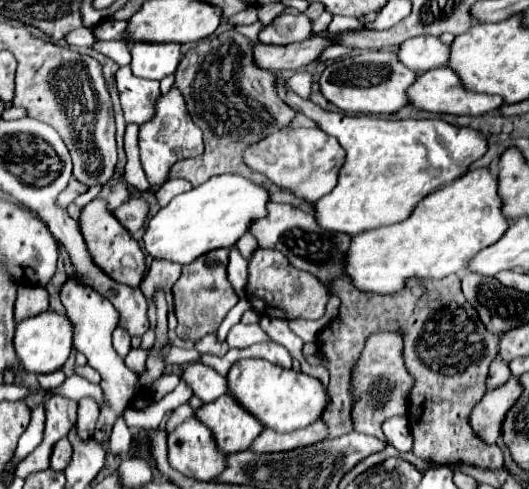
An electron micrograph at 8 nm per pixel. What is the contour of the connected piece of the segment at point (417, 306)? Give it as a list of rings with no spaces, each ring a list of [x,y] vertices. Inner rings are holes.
[[[448,275],[440,281],[430,279],[408,283],[400,295],[386,297],[364,295],[346,279],[334,279],[332,285],[330,291],[340,299],[338,317],[318,333],[318,353],[310,357],[310,365],[324,365],[330,371],[328,409],[324,409],[320,417],[328,427],[328,437],[340,437],[354,431],[352,369],[368,341],[368,335],[396,331],[404,337],[404,363],[414,379],[408,393],[408,425],[414,437],[414,455],[442,465],[498,471],[504,461],[500,449],[482,443],[468,425],[472,407],[486,393],[484,381],[488,367],[498,353],[498,339],[482,327],[476,309],[466,301],[460,289],[460,277]],[[470,365],[474,365],[474,369],[470,369]]]

